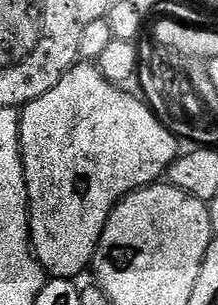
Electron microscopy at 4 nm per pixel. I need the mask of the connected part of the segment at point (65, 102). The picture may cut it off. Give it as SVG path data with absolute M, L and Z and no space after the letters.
M78 64L67 71L63 80L59 80L59 84L55 84L55 88L51 88L51 92L47 92L47 96L39 96L39 100L31 100L20 111L21 159L25 165L25 183L29 197L29 241L33 253L37 255L37 261L41 263L41 267L45 269L45 273L50 279L80 279L80 274L84 270L86 273L93 265L93 257L97 251L97 245L101 242L103 228L107 224L111 212L117 207L117 203L129 194L134 194L137 190L154 185L158 180L164 179L169 167L179 157L179 149L177 150L179 139L171 134L166 126L162 126L159 119L153 117L148 103L142 101L136 93L134 93L135 95L128 94L127 91L128 89L107 81L96 65Z

